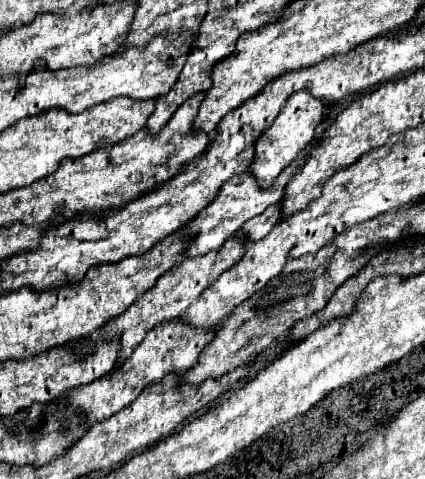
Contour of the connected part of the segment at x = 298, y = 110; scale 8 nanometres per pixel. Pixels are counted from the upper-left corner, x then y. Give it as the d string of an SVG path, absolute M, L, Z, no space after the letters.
M301 90L295 92L283 106L281 114L275 118L275 122L259 136L255 144L255 160L249 168L249 172L257 178L261 188L267 188L273 184L273 180L281 174L281 170L315 138L317 126L323 122L323 102L317 100L311 92Z

